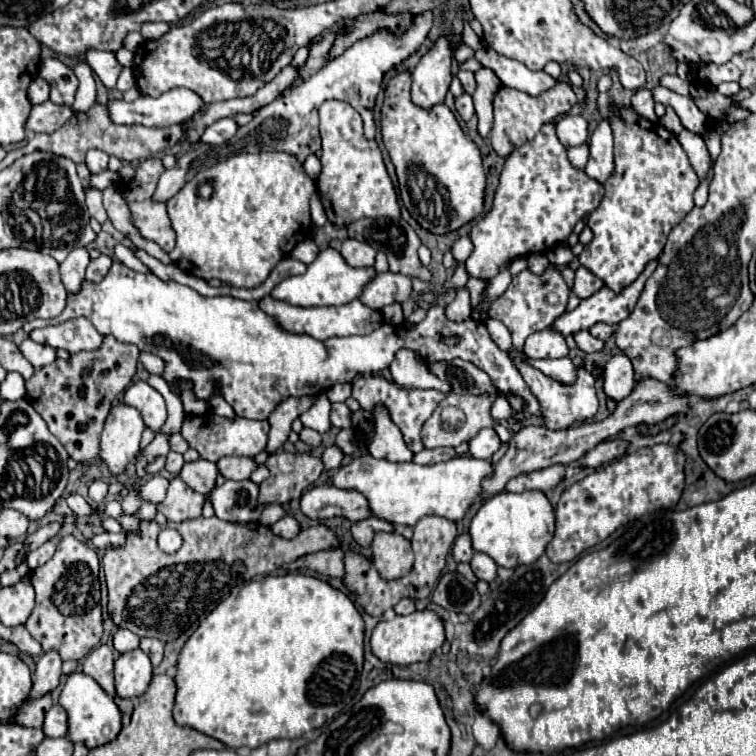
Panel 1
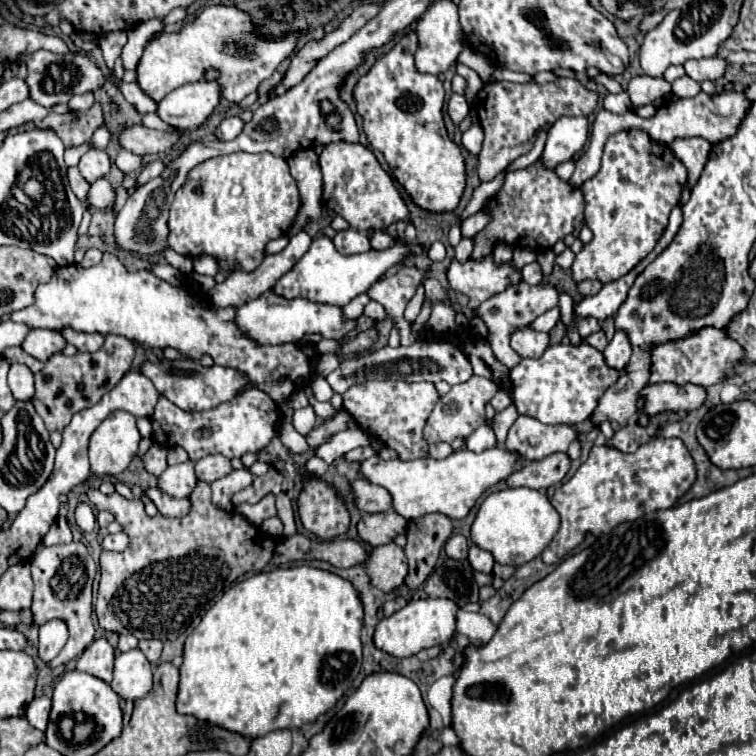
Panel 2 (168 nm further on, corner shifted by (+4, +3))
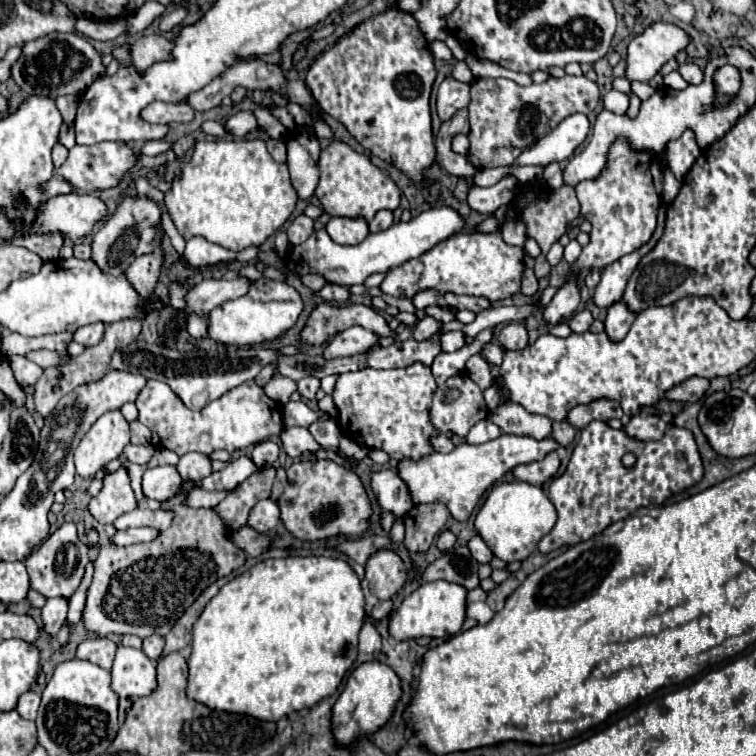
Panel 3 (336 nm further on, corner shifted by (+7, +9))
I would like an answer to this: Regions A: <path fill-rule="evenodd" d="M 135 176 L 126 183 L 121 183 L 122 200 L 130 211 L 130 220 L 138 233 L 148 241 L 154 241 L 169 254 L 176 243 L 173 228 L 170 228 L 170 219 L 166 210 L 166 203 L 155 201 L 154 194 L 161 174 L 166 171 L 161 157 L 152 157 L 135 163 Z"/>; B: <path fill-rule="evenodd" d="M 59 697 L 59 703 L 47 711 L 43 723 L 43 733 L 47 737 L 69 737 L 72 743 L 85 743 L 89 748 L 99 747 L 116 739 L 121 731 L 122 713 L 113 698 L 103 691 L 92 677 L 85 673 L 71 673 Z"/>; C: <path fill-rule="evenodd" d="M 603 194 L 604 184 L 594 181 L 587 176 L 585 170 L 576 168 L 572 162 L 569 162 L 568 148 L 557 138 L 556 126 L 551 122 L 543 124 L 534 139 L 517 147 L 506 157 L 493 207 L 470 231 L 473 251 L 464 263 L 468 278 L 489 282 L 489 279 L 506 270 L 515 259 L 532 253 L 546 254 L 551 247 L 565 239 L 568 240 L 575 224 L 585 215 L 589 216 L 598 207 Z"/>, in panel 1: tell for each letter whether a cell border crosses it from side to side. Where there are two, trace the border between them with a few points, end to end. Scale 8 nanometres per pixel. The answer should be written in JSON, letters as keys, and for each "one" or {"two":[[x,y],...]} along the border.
{"A":"one","B":{"two":[[57,704],[67,715],[67,735]]},"C":"one"}

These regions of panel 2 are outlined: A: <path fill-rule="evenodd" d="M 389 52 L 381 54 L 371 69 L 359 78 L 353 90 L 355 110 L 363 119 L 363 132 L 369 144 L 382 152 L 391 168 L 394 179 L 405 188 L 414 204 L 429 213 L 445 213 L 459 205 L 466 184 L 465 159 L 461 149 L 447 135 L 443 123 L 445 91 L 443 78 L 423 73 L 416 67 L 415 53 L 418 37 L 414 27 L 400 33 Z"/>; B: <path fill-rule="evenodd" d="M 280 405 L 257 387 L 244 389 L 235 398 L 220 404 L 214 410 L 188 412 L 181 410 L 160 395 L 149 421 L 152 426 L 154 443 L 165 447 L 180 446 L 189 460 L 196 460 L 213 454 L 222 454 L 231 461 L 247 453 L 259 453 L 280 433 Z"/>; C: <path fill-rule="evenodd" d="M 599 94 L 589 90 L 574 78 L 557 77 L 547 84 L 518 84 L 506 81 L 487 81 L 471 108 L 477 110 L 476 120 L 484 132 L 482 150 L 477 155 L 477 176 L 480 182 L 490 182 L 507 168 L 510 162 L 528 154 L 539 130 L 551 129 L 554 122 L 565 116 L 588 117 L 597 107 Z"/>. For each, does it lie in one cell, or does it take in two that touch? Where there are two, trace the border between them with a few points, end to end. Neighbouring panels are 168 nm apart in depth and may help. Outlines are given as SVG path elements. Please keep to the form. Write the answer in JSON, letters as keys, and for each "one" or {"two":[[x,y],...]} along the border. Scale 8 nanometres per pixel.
{"A":"one","B":"one","C":"one"}

